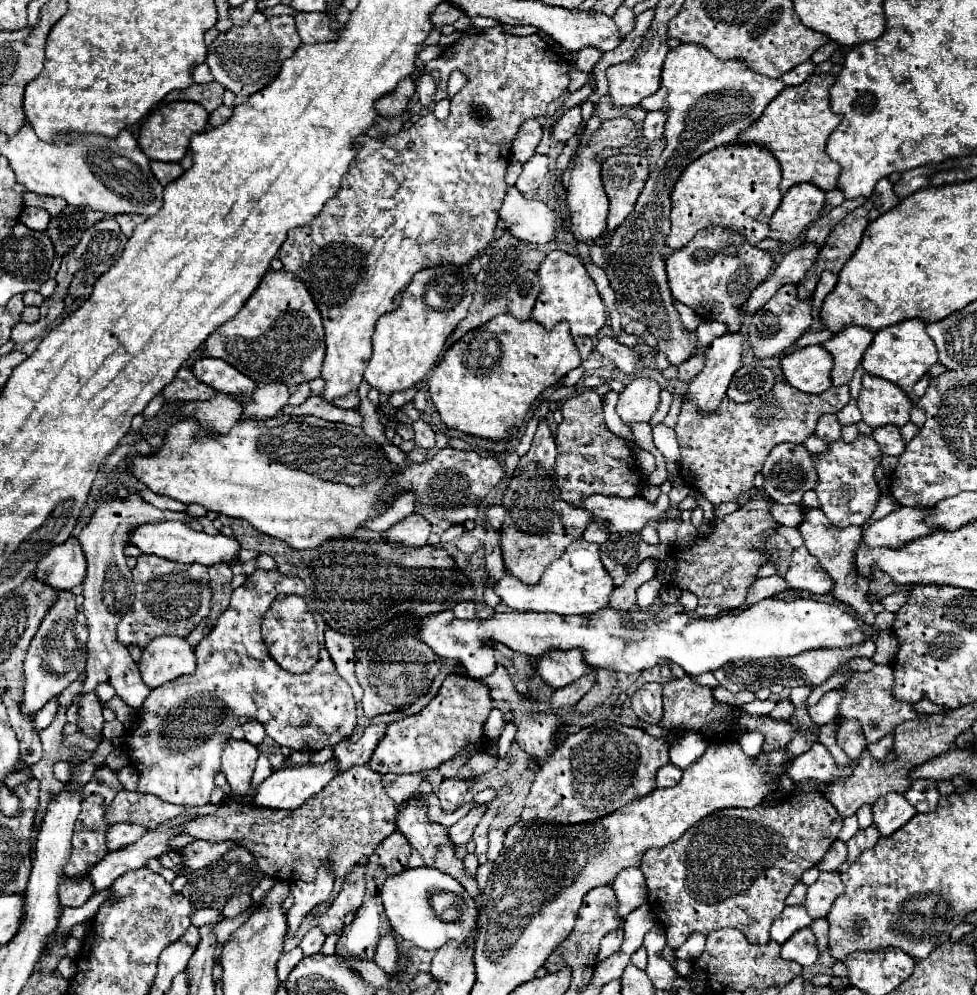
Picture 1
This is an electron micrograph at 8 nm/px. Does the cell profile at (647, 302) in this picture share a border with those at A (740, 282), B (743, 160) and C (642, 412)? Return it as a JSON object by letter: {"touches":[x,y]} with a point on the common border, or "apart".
{"A":{"touches":[668,280]},"B":{"touches":[679,177]},"C":"apart"}

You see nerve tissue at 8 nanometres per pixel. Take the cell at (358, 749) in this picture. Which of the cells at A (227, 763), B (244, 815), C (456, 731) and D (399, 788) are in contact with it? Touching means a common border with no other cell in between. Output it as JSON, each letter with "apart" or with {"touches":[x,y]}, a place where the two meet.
{"A":"apart","B":{"touches":[350,767]},"C":{"touches":[377,744]},"D":"apart"}

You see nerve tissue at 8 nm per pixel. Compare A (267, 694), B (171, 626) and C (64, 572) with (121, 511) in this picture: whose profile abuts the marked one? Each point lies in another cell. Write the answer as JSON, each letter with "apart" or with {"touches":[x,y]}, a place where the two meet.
{"A":{"touches":[144,702]},"B":{"touches":[126,610]},"C":{"touches":[84,557]}}

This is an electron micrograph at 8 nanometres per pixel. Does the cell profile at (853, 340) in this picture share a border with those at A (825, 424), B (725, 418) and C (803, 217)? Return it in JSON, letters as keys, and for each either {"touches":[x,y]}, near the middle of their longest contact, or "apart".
{"A":"apart","B":{"touches":[840,385]},"C":"apart"}

